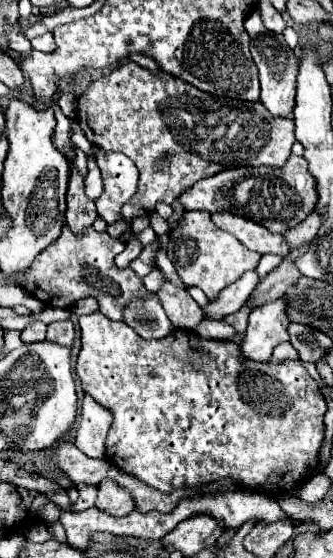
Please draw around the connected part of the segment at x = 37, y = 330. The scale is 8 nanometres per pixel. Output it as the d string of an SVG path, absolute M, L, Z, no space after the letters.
M31 322L31 324L21 332L21 340L23 340L25 344L45 340L45 330L47 330L47 324L43 324L43 322Z

